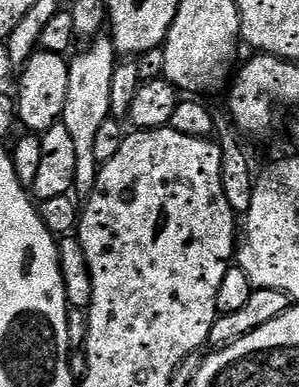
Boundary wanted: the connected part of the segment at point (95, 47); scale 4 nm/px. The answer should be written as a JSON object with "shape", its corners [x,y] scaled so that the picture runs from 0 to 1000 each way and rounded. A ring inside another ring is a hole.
{"shape":[[[358,90],[321,96],[281,127],[291,129],[264,140],[254,134],[231,158],[237,171],[231,245],[217,256],[217,287],[204,305],[204,320],[217,328],[217,339],[231,339],[231,351],[244,357],[244,372],[258,377],[258,452],[251,455],[247,496],[268,512],[288,514],[304,506],[318,465],[331,460],[338,432],[324,421],[324,411],[311,411],[311,380],[318,380],[324,339],[334,333],[338,318],[351,318],[371,302],[365,233],[378,217],[391,140],[385,114]]]}

